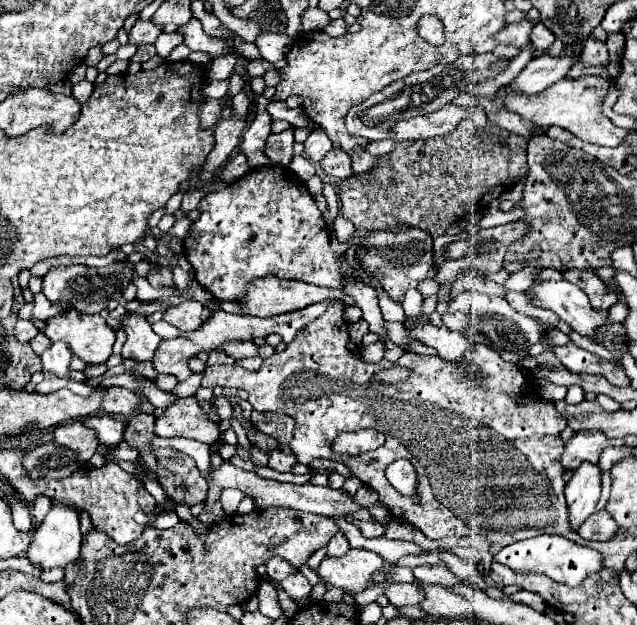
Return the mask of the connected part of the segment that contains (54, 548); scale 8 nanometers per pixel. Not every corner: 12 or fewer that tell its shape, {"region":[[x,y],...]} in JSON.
{"region":[[54,503],[32,531],[28,557],[50,567],[78,561],[76,509]]}

